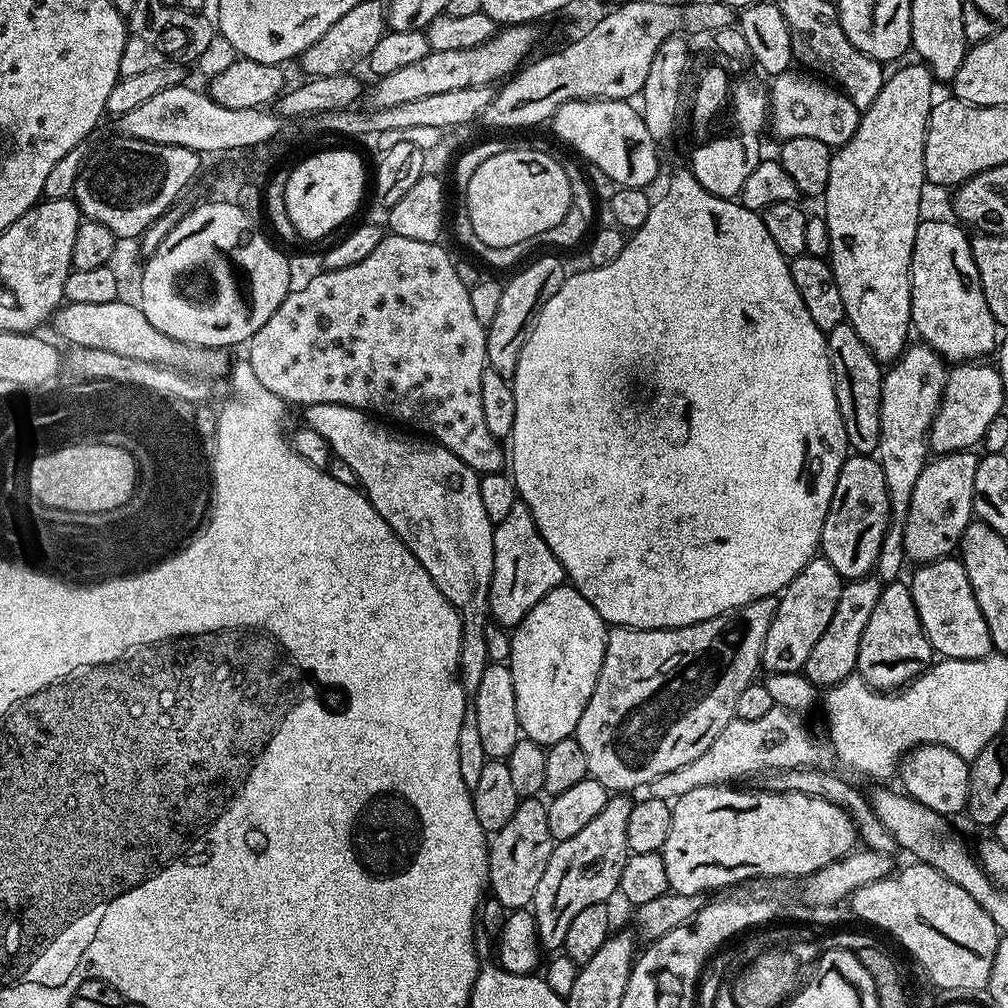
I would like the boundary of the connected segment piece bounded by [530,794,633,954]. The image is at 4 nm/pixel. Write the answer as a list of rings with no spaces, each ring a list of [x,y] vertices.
[[[624,794],[613,795],[609,799],[608,805],[602,810],[602,814],[598,814],[598,818],[593,818],[586,827],[578,830],[578,834],[574,834],[574,838],[561,840],[553,847],[550,862],[546,862],[546,870],[538,882],[538,890],[534,890],[534,898],[530,905],[530,910],[534,914],[538,926],[540,946],[545,953],[552,954],[563,949],[570,921],[585,906],[603,904],[611,901],[612,895],[614,897],[617,895],[622,878],[622,866],[626,866],[630,855],[626,842],[626,821],[630,819],[633,801],[628,799],[629,797]]]

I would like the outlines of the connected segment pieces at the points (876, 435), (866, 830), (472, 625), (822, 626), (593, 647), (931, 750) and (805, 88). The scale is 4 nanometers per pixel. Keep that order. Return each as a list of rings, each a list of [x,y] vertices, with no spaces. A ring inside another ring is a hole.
[[[845,322],[834,326],[834,330],[826,333],[828,342],[828,357],[832,367],[832,381],[834,382],[834,394],[838,398],[838,410],[842,414],[842,426],[846,426],[846,438],[848,447],[856,454],[872,454],[880,446],[880,381],[882,379],[882,365],[874,358],[874,354],[858,338],[858,330]]]
[[[824,766],[783,768],[777,772],[767,773],[766,780],[768,780],[768,784],[766,784],[766,788],[769,792],[797,792],[798,794],[806,794],[810,798],[822,798],[826,802],[830,802],[830,806],[838,806],[852,820],[853,826],[856,827],[859,843],[863,847],[889,854],[895,853],[898,845],[894,834],[890,834],[890,830],[886,830],[886,826],[882,826],[878,814],[874,814],[869,797],[865,793],[863,796],[850,781],[843,780],[843,778],[848,778],[845,778],[843,775],[840,776],[834,772],[827,772]]]
[[[309,404],[303,412],[303,423],[316,430],[321,441],[328,440],[332,447],[331,455],[335,459],[347,462],[354,469],[354,474],[358,474],[360,488],[374,506],[374,510],[378,510],[380,519],[386,521],[398,534],[401,544],[414,554],[425,575],[430,577],[443,597],[459,612],[463,622],[462,643],[459,646],[459,680],[467,696],[476,696],[483,671],[490,662],[486,650],[485,628],[490,620],[488,598],[490,578],[493,577],[495,528],[482,506],[480,476],[473,468],[466,466],[466,462],[450,454],[450,450],[446,450],[435,440],[397,430],[357,408],[341,404]]]
[[[814,558],[803,570],[779,593],[774,622],[770,622],[770,630],[766,630],[766,642],[762,642],[762,658],[760,663],[765,673],[799,672],[804,667],[806,658],[810,658],[810,650],[818,643],[818,638],[830,626],[830,618],[834,618],[834,606],[838,606],[838,594],[842,594],[845,581],[823,558]]]
[[[571,586],[550,590],[550,594],[546,594],[542,602],[538,602],[538,606],[534,606],[534,610],[530,610],[530,614],[511,629],[510,654],[506,663],[514,674],[518,722],[525,737],[543,746],[575,737],[578,718],[582,718],[582,710],[586,710],[586,702],[590,702],[590,694],[594,694],[598,670],[602,670],[608,630],[609,625],[605,624],[598,610],[594,610],[579,590]]]
[[[919,744],[917,748],[910,749],[900,762],[898,780],[904,783],[902,788],[907,796],[912,800],[922,802],[922,806],[934,810],[942,817],[953,818],[952,816],[958,815],[959,812],[963,813],[968,807],[968,799],[970,798],[969,761],[962,759],[958,754],[954,754],[954,750],[941,744]]]
[[[789,70],[771,77],[768,93],[768,110],[770,113],[770,132],[783,142],[790,138],[818,138],[835,150],[842,147],[858,130],[861,109],[850,102],[839,88],[804,70]]]

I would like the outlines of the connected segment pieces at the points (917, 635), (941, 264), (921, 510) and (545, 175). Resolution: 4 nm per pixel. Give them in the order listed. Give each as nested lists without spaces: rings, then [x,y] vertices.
[[[885,583],[870,614],[866,631],[862,633],[856,672],[877,692],[891,692],[912,683],[928,671],[933,663],[932,644],[926,638],[924,627],[918,618],[911,587],[907,583]]]
[[[924,218],[916,231],[912,251],[912,328],[945,361],[976,362],[997,351],[998,325],[982,294],[969,233],[949,220]]]
[[[975,451],[945,452],[929,459],[924,465],[918,482],[914,482],[914,494],[910,494],[910,510],[904,523],[904,556],[916,560],[917,565],[928,564],[931,560],[951,557],[959,549],[960,539],[969,522],[974,519],[974,474],[978,471],[980,456]]]
[[[509,146],[502,154],[486,158],[466,193],[473,233],[492,247],[515,246],[557,226],[573,207],[570,179],[560,160],[536,148]]]

